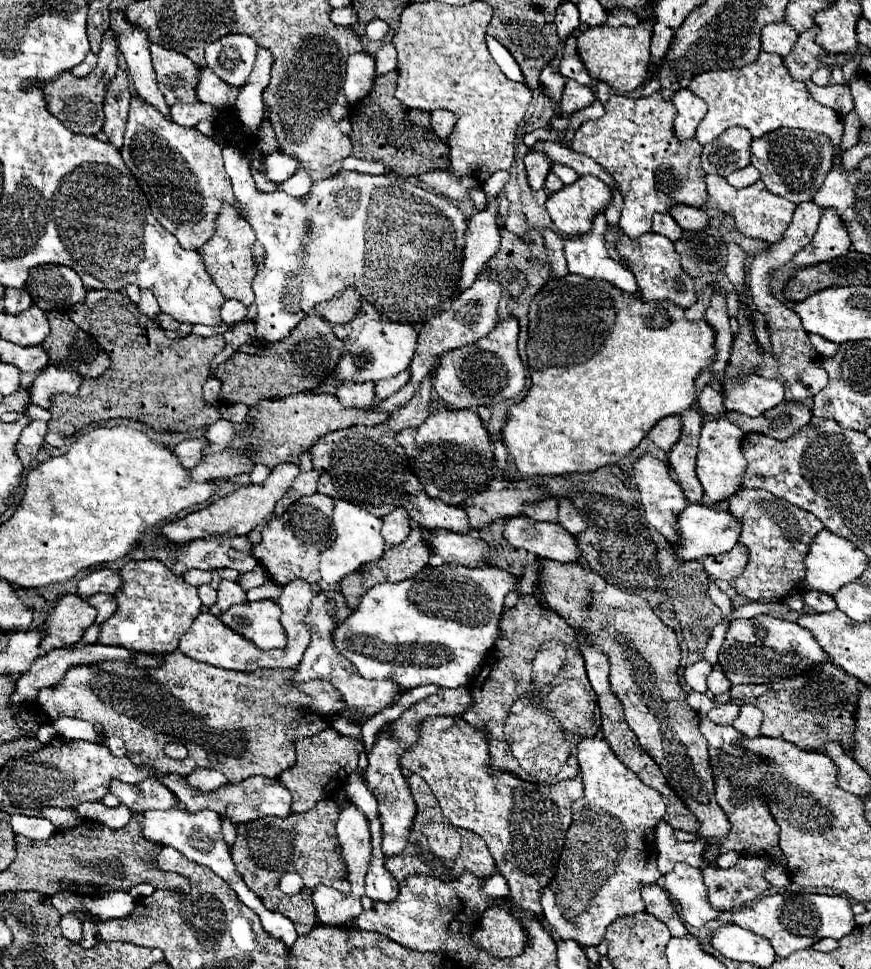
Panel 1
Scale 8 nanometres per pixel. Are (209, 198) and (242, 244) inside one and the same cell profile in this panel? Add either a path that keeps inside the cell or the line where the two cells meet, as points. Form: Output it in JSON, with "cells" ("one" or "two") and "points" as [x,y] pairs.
{"cells":"two","points":[[197,251],[200,246],[203,246],[212,237],[215,230],[215,219],[220,213],[220,208],[224,204],[232,204],[232,206],[237,207]]}

